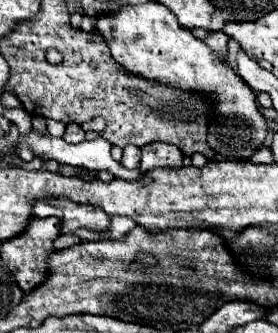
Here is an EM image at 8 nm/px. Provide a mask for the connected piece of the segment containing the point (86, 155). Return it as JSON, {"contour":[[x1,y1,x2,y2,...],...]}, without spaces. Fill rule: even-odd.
{"contour":[[36,132,22,134,22,136,20,136,20,144,18,144,18,154,20,154,20,158,24,158,26,162,30,162,34,156,40,156,42,160,50,158,50,160,56,160,56,162,68,164,68,166,84,166,84,168,88,168,88,170,98,170,98,172,100,172,100,170,108,170,108,172,112,172,112,174,114,174,116,178,120,178,120,180,138,180,138,178,142,178,140,168,134,168,134,170,124,168,120,162,116,162,116,160,112,158,110,150,112,150,112,144,108,144,104,138,84,140,84,142,80,142,80,144,68,144,68,142,64,142,62,138,54,138,54,136,50,136,50,134,38,136]]}

